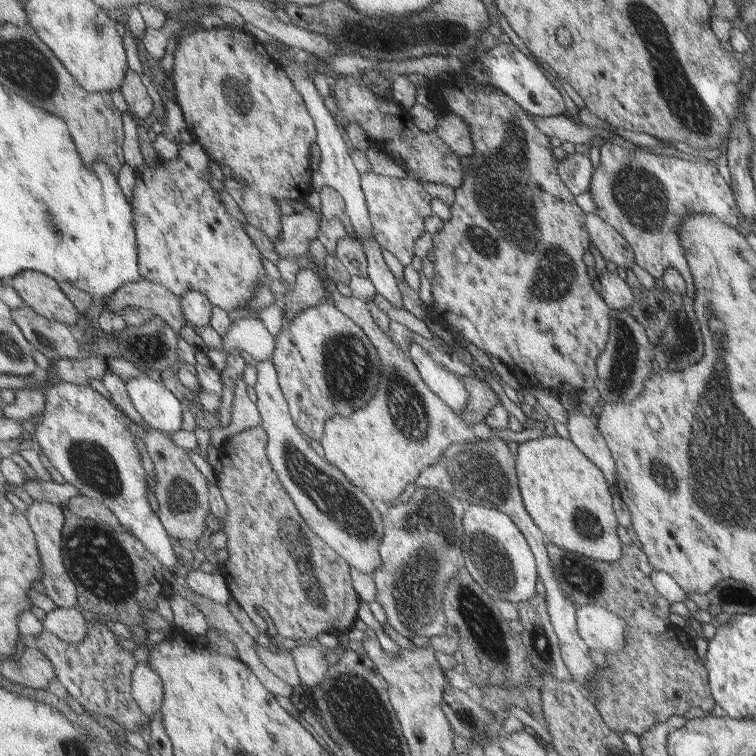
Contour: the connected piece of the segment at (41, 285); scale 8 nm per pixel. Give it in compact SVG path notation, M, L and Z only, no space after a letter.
M28 270L19 273L10 283L27 306L33 307L41 316L75 327L80 310L53 277Z

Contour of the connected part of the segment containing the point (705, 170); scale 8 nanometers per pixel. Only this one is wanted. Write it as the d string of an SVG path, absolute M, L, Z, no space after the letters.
M601 141L599 150L600 163L592 172L589 188L595 205L594 213L630 244L634 252L634 262L641 270L646 270L656 282L661 280L665 270L677 270L684 278L683 292L693 297L694 282L686 262L685 250L679 240L679 225L691 213L703 213L712 214L727 226L734 227L738 214L727 182L717 174L715 168L709 168L705 164L689 164L689 157L683 155L670 153L671 156L667 157L667 154L657 154L656 151L642 147L633 152L609 141Z

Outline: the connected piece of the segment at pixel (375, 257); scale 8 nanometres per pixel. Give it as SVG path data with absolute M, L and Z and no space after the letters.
M374 238L361 239L360 245L366 258L367 277L374 284L376 292L385 298L389 304L402 308L402 298L397 280L383 263L381 248L377 241Z

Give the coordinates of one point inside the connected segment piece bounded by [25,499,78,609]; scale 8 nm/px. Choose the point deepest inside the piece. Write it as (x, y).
(47, 520)

